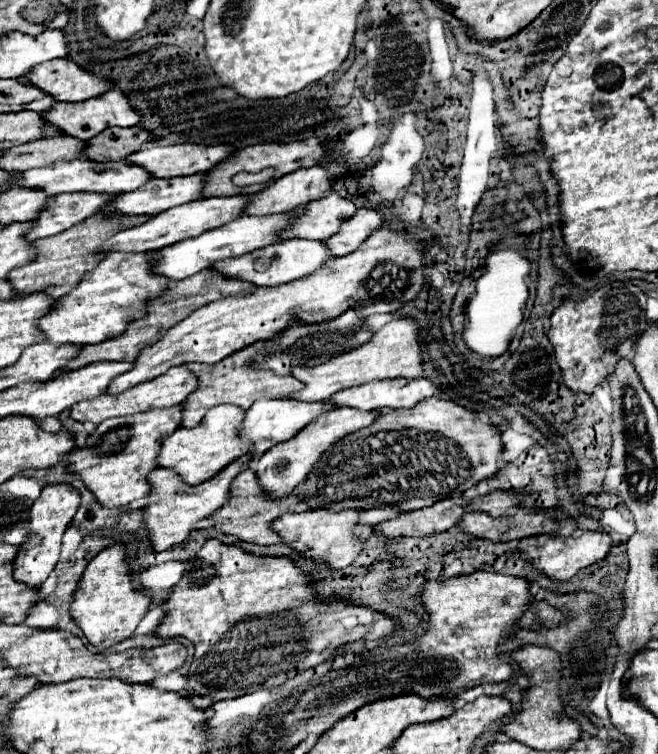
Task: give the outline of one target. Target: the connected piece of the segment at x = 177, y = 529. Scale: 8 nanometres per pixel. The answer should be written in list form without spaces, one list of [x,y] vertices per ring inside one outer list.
[[[241,457],[239,461],[233,461],[221,473],[217,473],[213,479],[209,479],[197,487],[185,485],[181,481],[181,477],[177,477],[177,473],[173,473],[171,469],[161,469],[161,467],[153,469],[147,477],[147,481],[151,485],[151,493],[147,497],[149,503],[143,513],[143,523],[147,529],[149,541],[151,541],[151,549],[153,551],[167,551],[167,549],[181,545],[189,537],[191,527],[197,521],[211,517],[221,505],[225,505],[225,501],[229,499],[229,485],[231,485],[233,477],[245,469],[245,461],[249,461],[249,459]]]

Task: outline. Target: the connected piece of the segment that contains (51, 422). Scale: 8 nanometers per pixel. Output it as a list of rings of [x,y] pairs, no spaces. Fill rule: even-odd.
[[[45,417],[45,419],[37,421],[37,425],[39,425],[41,429],[51,431],[51,433],[57,433],[57,431],[61,431],[61,429],[63,429],[63,423],[61,423],[61,419],[59,419],[59,417]]]

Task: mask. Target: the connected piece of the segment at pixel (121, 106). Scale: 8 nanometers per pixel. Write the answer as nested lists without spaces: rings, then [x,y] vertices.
[[[113,89],[109,93],[103,93],[103,97],[93,97],[93,99],[81,101],[81,103],[55,103],[41,117],[49,125],[53,125],[57,131],[61,131],[63,135],[71,135],[71,137],[77,137],[81,141],[87,141],[89,137],[95,137],[97,133],[101,133],[107,127],[113,127],[113,125],[133,127],[141,121],[141,115],[129,105],[129,99],[117,89]]]

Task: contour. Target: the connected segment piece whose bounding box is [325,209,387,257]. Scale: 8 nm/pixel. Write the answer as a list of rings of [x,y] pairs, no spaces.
[[[357,209],[357,213],[353,213],[353,217],[345,225],[341,225],[341,229],[333,237],[329,237],[329,241],[325,241],[325,247],[335,257],[347,255],[355,251],[365,241],[365,237],[369,237],[375,229],[381,229],[381,227],[387,227],[387,225],[381,219],[379,211]]]

